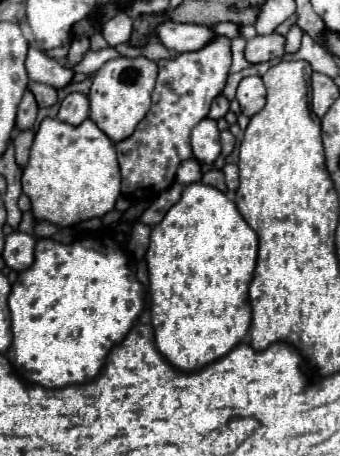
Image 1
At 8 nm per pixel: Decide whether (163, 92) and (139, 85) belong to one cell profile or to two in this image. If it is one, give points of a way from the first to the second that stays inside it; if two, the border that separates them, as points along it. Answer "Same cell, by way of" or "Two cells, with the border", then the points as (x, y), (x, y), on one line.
Two cells, with the border (126, 138), (129, 138), (134, 133), (136, 126), (146, 117), (147, 111), (150, 109), (151, 95), (158, 75), (157, 62)

